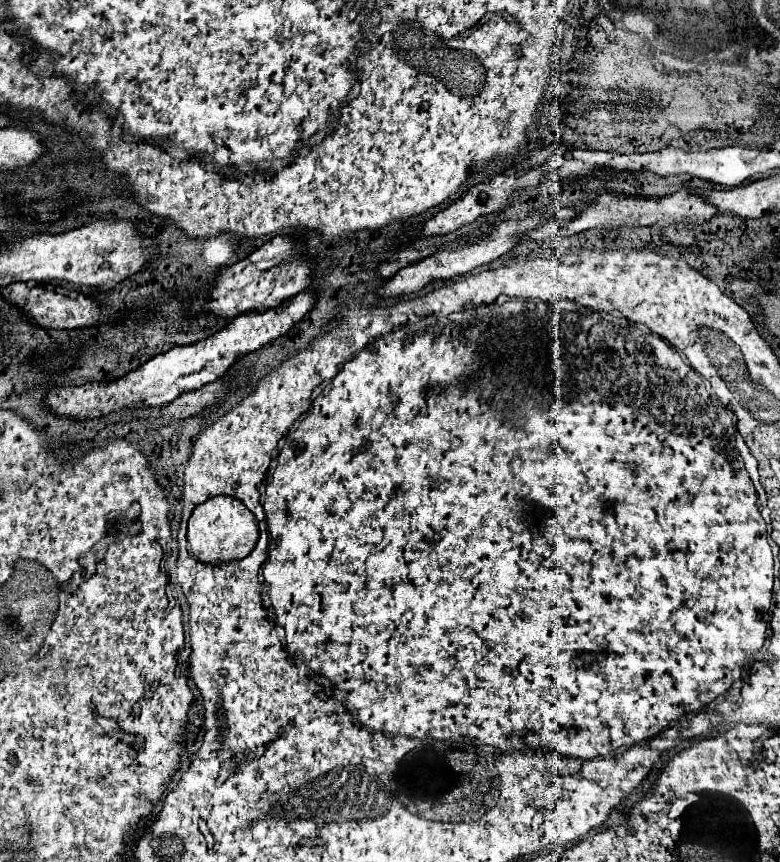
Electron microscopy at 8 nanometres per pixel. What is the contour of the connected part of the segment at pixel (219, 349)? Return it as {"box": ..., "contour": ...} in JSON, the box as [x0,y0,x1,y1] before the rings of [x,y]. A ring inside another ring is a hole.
{"box":[49,291,315,417],"contour":[[[303,291],[291,299],[285,299],[279,307],[273,307],[265,313],[247,313],[235,317],[225,329],[217,331],[215,335],[185,347],[173,347],[167,353],[155,355],[153,359],[145,361],[137,369],[123,375],[119,381],[109,383],[85,383],[81,387],[57,389],[57,393],[49,393],[49,409],[59,413],[59,417],[99,417],[123,407],[151,407],[151,405],[165,405],[177,399],[183,393],[197,391],[207,383],[217,381],[223,373],[237,361],[237,357],[247,355],[251,351],[261,349],[265,343],[277,339],[279,335],[287,333],[297,321],[301,321],[315,305],[315,297],[311,291]]]}

